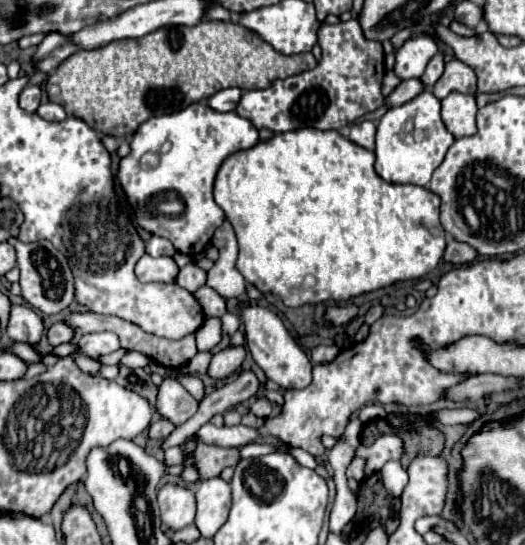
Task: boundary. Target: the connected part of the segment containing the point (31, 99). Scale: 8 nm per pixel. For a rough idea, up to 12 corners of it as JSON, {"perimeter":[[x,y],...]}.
{"perimeter":[[27,85],[19,105],[27,113],[35,113],[41,99],[39,85]]}

